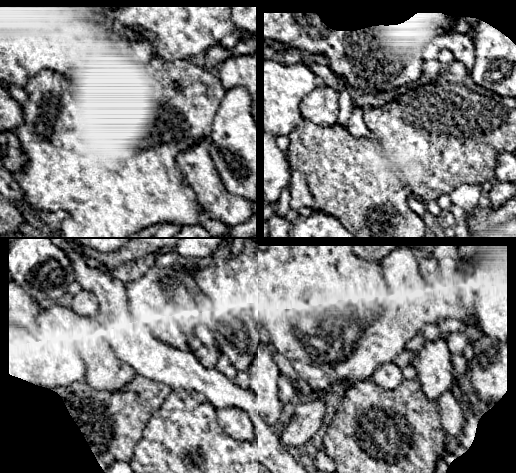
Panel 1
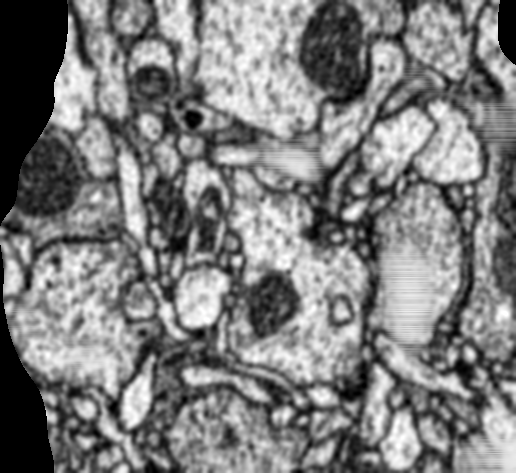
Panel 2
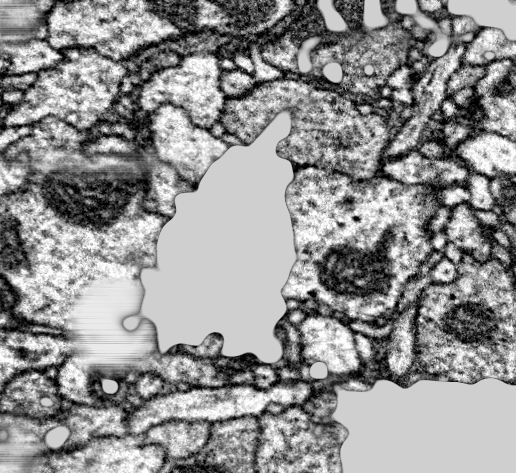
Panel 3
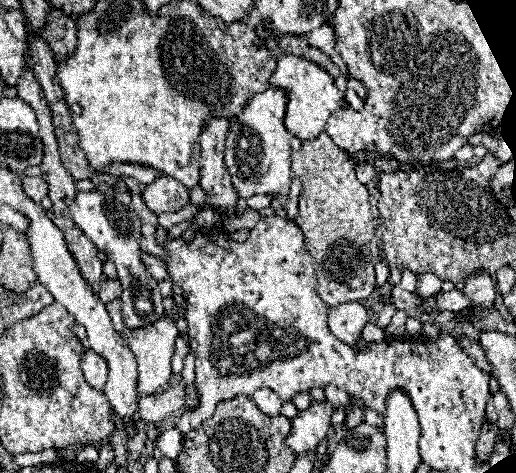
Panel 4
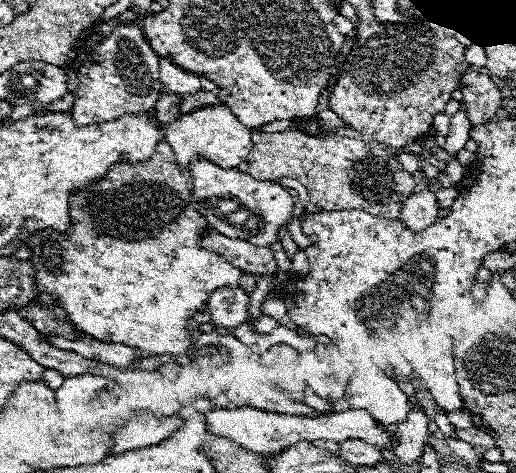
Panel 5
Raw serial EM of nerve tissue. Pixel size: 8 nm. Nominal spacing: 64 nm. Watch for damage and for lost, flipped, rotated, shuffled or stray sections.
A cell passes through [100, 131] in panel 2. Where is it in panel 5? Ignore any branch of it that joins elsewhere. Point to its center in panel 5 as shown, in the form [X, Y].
[241, 472]

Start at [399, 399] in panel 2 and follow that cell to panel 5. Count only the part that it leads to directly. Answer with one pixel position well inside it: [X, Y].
[446, 197]

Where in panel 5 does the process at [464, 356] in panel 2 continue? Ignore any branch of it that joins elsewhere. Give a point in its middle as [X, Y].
[442, 123]

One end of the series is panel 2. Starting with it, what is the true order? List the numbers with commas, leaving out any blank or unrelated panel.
2, 3, 1, 4, 5

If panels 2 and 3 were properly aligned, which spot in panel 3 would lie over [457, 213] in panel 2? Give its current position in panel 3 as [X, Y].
[255, 81]

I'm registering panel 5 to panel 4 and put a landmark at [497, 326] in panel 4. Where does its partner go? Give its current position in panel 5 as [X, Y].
[509, 85]

